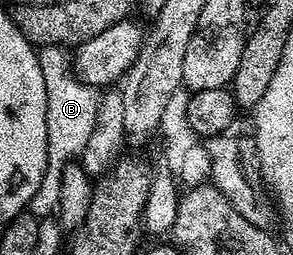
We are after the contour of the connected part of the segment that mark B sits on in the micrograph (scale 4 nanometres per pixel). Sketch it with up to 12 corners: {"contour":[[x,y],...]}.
{"contour":[[59,46],[38,49],[47,95],[47,169],[29,210],[56,211],[82,157],[100,93]]}

